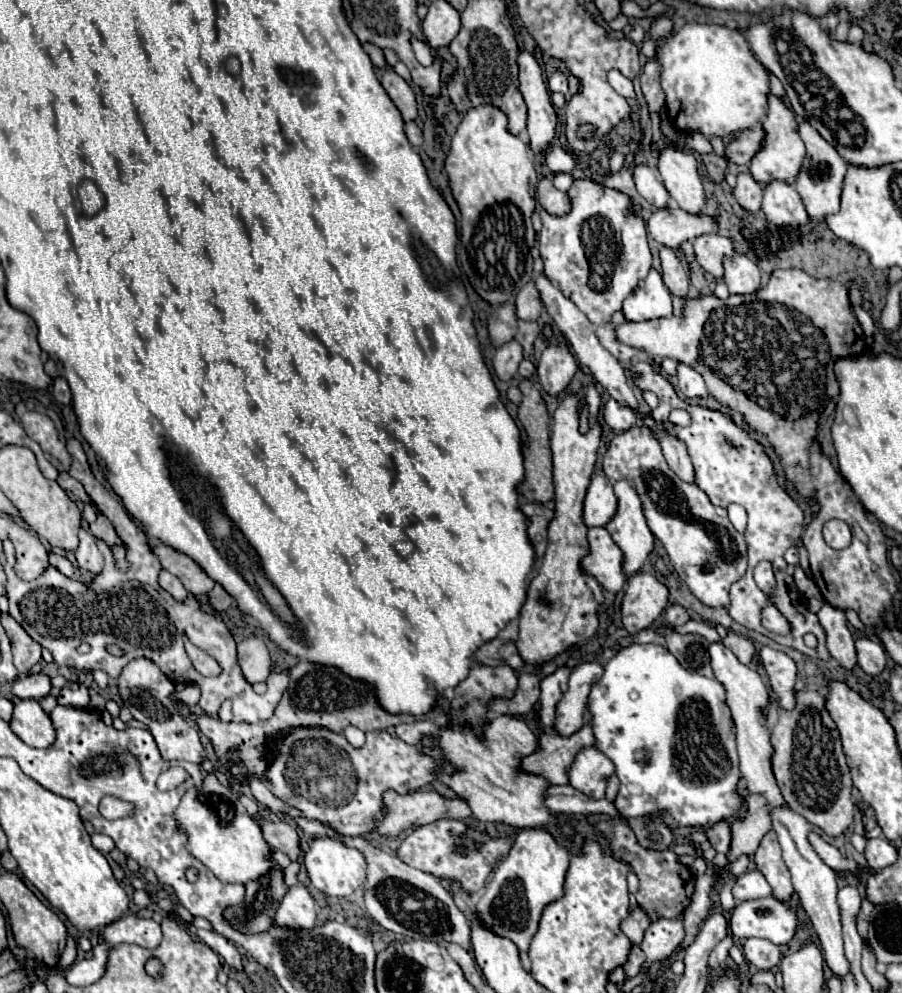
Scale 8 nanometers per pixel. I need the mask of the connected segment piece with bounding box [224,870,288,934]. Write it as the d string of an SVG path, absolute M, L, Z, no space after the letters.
M274 870L274 874L266 874L266 878L246 884L244 904L240 908L226 908L224 920L242 934L268 932L286 890L282 874Z

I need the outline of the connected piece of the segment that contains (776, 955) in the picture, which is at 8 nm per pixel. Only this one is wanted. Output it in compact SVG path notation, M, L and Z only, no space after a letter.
M748 938L742 944L742 952L748 964L756 970L774 970L780 962L780 950L774 942L762 938Z

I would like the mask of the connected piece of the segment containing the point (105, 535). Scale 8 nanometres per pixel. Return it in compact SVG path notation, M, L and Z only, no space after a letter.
M102 514L98 516L98 520L96 520L96 522L92 522L92 524L88 526L88 530L90 530L90 534L92 534L96 540L106 542L110 548L114 548L114 546L122 544L122 540L120 540L120 536L116 534L114 526L110 524L110 520L108 520L106 516L102 516Z

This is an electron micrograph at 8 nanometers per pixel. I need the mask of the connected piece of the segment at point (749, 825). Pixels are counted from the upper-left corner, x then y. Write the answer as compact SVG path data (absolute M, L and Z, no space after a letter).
M746 794L746 814L742 818L736 818L730 824L732 830L732 842L730 842L730 852L726 854L728 864L726 866L716 866L714 868L714 876L718 880L718 884L724 878L724 872L730 870L732 862L736 862L740 856L750 856L756 852L762 836L772 828L772 818L770 818L770 806L766 802L766 798L762 798L760 794Z

